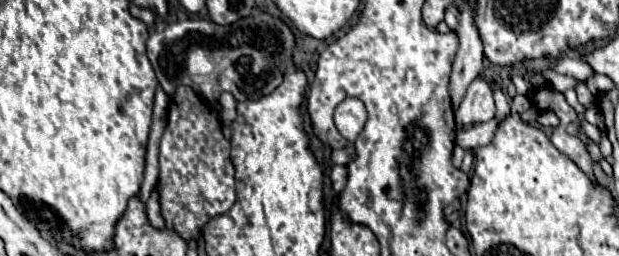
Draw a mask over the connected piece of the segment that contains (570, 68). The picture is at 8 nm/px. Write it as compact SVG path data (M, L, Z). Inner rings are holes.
M560 57L554 61L554 71L562 73L562 75L570 75L576 79L588 79L594 75L594 71L590 69L590 65L582 63L576 57Z

